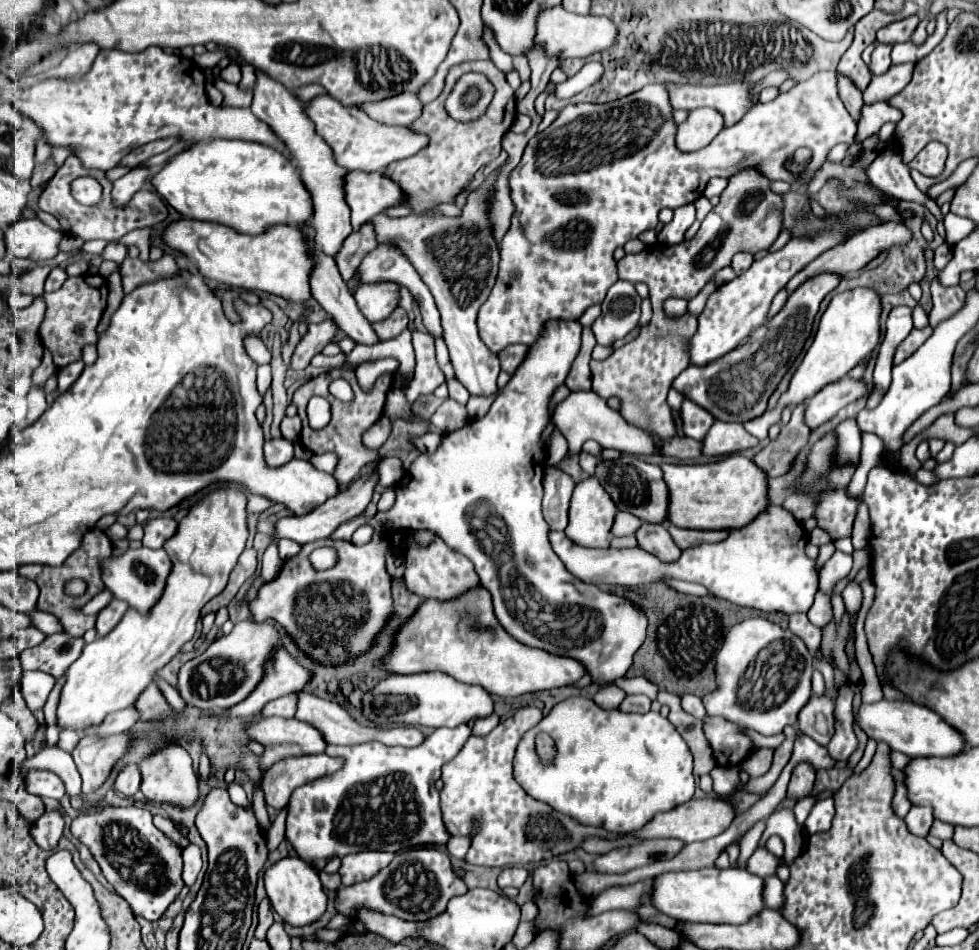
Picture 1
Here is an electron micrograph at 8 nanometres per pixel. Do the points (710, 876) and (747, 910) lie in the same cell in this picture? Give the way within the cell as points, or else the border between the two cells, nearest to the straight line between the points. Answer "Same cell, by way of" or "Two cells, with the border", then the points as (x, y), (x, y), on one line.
Same cell, by way of (724, 899)

